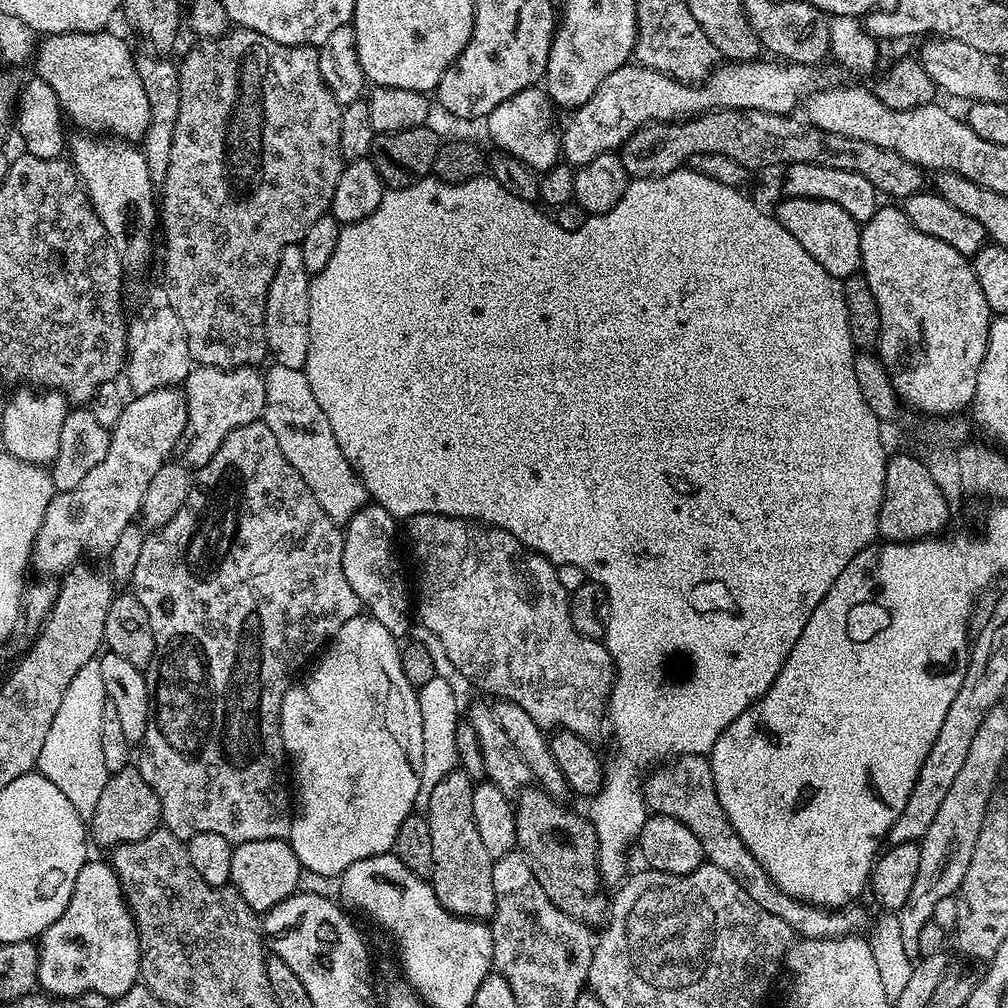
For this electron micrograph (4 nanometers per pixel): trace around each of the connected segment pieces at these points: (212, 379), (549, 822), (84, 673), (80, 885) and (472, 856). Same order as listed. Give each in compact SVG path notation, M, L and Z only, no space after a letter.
M196 366L184 380L182 391L188 407L188 417L184 433L178 441L178 456L180 452L179 459L190 466L210 462L210 458L223 449L225 438L238 430L238 426L246 426L261 419L266 406L264 377L255 367Z
M527 786L521 789L515 797L516 801L516 844L515 847L530 862L534 870L534 878L542 890L546 890L546 898L558 906L570 918L581 920L583 924L596 926L605 919L610 903L609 897L603 896L600 883L600 867L598 866L598 838L591 819L575 816L566 812L553 797L539 786Z
M93 662L82 666L82 670L78 670L78 674L70 682L67 694L62 698L62 706L58 706L58 714L56 715L56 722L50 726L50 730L46 734L46 742L42 742L42 750L40 751L40 758L38 761L38 771L41 776L48 776L50 782L54 782L54 786L58 786L58 790L62 790L66 794L66 798L72 800L72 805L74 810L78 810L78 814L82 817L89 818L94 814L95 802L102 795L102 790L104 790L108 777L110 775L108 767L106 766L106 758L102 758L102 718L106 711L106 697L104 694L104 687L102 686L102 674L100 673L99 663Z
M95 858L89 859L78 870L70 902L61 916L39 937L40 961L36 964L36 976L45 993L52 998L75 998L85 994L95 994L109 998L119 998L137 987L140 974L140 939L136 933L136 919L128 908L128 901L120 889L111 863Z
M462 770L446 774L426 806L430 822L430 839L434 845L434 870L430 883L438 902L452 916L461 920L491 921L496 913L493 857L478 834L474 822L474 781Z

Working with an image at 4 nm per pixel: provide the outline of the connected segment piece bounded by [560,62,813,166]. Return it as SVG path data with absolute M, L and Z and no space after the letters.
M724 62L713 67L707 80L685 82L664 72L643 68L641 64L623 64L590 94L581 108L571 113L572 121L562 128L560 150L563 159L573 166L594 162L598 154L616 152L639 128L657 122L675 122L701 116L718 108L753 108L779 116L791 113L792 107L813 87L813 69L791 62Z

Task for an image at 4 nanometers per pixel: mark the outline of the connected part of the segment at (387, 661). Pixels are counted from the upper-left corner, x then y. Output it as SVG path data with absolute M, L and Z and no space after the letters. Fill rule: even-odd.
M367 614L355 616L350 618L350 622L346 622L346 626L342 626L342 630L338 630L336 635L331 637L330 643L323 649L322 655L307 669L308 676L301 675L289 688L288 693L284 695L284 701L280 707L280 733L284 739L284 750L290 761L291 771L294 773L294 796L295 799L296 796L300 799L300 809L298 807L295 809L292 818L290 843L301 869L308 871L309 868L316 876L336 878L341 872L354 866L354 862L362 862L371 856L383 856L391 853L396 847L398 826L402 826L404 819L413 815L414 809L417 807L416 795L420 785L420 774L413 757L412 760L408 757L403 740L407 736L419 737L422 730L422 714L418 710L417 689L413 688L410 682L406 682L406 674L402 674L400 650L401 645L398 643L397 637L393 636L390 630L386 630L386 626L382 626L382 622L378 622Z

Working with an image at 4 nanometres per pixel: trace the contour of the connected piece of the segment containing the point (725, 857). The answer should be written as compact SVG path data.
M680 754L671 761L668 772L656 772L642 784L644 802L653 813L678 818L690 830L694 830L698 842L702 842L707 863L718 866L718 870L726 870L766 910L774 914L774 918L782 918L786 926L792 928L797 937L813 940L814 938L830 938L831 936L851 936L861 931L864 924L864 912L857 906L849 906L839 910L817 908L815 904L807 904L793 896L787 896L777 884L762 870L762 866L750 854L750 850L742 842L738 830L730 826L730 818L726 818L726 810L722 810L722 802L718 802L718 794L714 790L714 774L707 755L693 756Z

